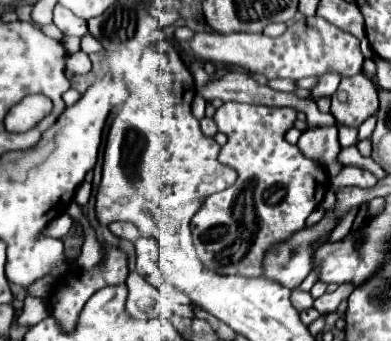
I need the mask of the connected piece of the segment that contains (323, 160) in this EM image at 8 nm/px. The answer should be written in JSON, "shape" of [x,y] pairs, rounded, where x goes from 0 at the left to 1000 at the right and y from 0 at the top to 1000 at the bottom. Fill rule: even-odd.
{"shape":[[[818,372],[818,378],[777,384],[767,413],[762,413],[762,431],[777,449],[777,460],[808,472],[844,519],[859,519],[880,490],[864,472],[875,431],[864,413],[859,372]]]}

